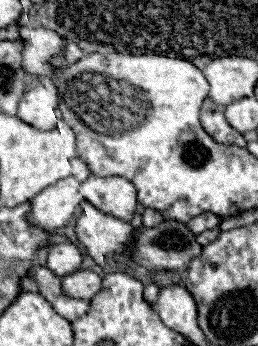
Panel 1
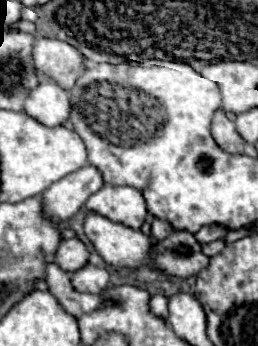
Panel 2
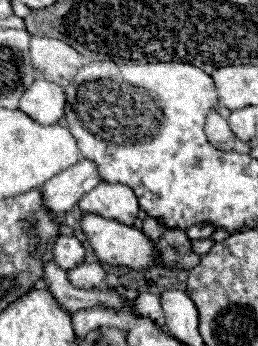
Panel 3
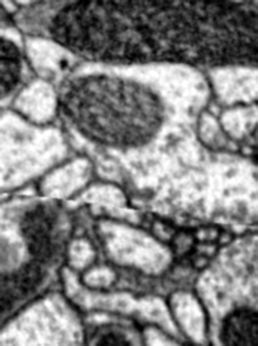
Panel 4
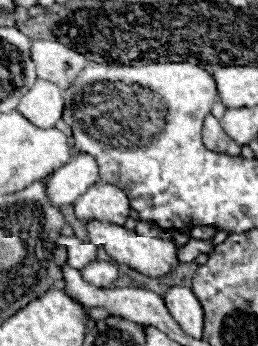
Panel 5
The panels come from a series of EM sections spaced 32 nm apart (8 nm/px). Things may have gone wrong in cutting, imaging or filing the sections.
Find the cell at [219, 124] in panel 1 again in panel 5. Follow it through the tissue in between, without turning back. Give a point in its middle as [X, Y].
[215, 139]

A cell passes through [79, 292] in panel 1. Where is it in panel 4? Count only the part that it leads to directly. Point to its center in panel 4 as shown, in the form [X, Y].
[100, 277]

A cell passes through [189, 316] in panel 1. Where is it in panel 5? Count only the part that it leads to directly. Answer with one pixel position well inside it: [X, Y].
[181, 302]

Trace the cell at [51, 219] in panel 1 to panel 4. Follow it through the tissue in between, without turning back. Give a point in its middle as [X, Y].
[58, 187]

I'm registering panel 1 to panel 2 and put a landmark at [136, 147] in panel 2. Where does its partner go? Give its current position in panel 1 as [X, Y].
[126, 137]

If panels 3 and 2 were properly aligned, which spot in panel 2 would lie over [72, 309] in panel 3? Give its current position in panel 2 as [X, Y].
[79, 312]

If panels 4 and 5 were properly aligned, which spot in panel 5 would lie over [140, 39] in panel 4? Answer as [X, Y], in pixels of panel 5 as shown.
[143, 42]

